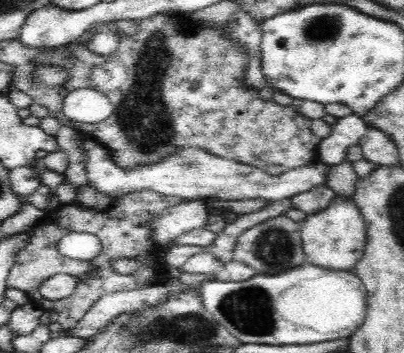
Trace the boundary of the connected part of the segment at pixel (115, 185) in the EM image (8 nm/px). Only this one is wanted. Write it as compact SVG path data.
M92 137L82 138L81 147L85 151L85 168L89 183L99 193L111 197L113 201L126 193L138 193L138 191L154 191L161 195L180 197L189 201L213 202L249 199L265 199L268 202L281 201L285 198L291 199L300 193L315 189L315 187L326 185L325 177L330 167L327 163L317 160L273 176L252 165L224 159L197 147L184 147L184 149L176 149L174 153L168 152L166 157L162 157L154 163L122 169L111 160L109 149Z

